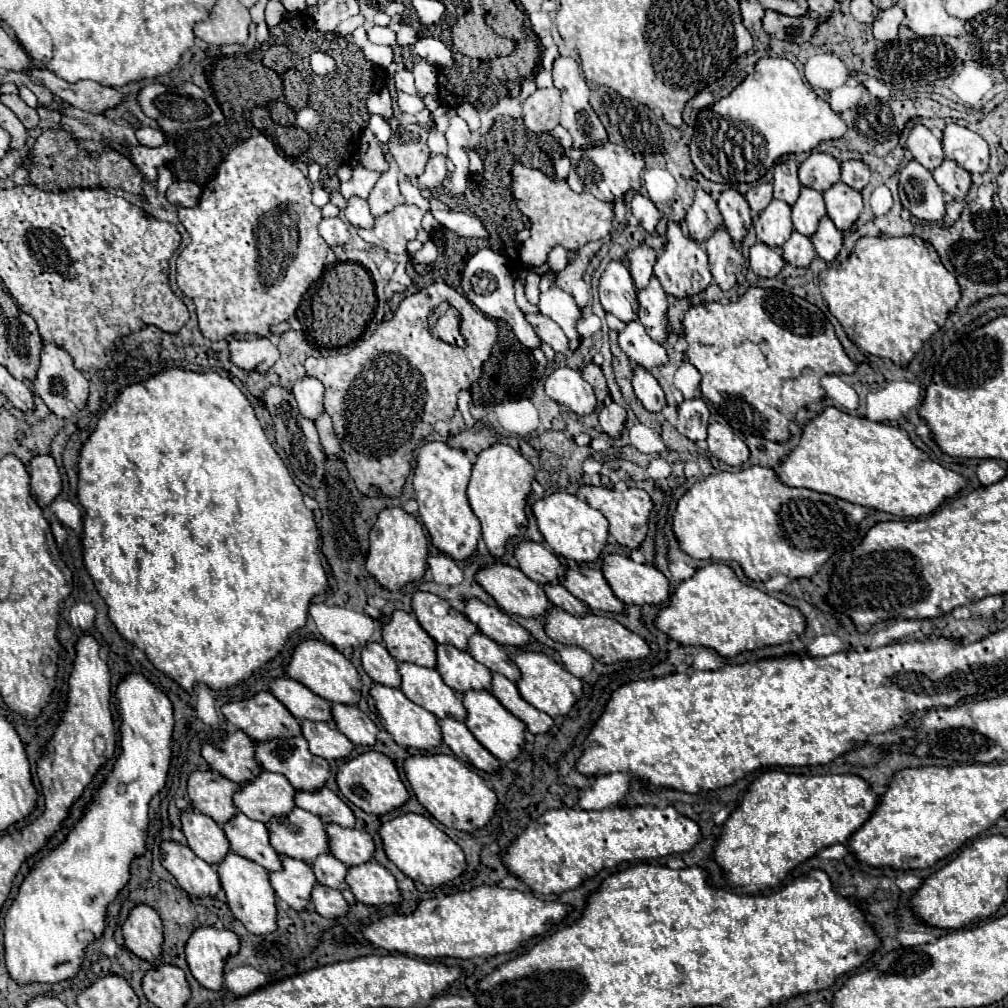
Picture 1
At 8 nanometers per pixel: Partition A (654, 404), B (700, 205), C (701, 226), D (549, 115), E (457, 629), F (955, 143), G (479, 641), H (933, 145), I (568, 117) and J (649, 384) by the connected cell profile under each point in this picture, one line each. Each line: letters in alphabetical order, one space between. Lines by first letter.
A J
B C
D
E
F
G
H
I

